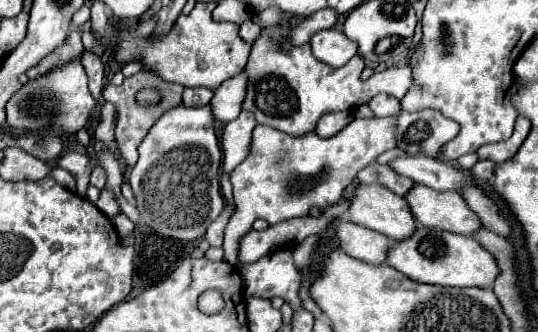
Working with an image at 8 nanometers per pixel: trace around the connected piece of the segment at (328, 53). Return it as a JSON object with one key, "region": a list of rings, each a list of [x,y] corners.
{"region":[[[338,29],[318,31],[310,39],[310,45],[312,45],[314,57],[332,67],[346,65],[358,53],[358,45],[354,41],[346,39],[346,35]]]}

